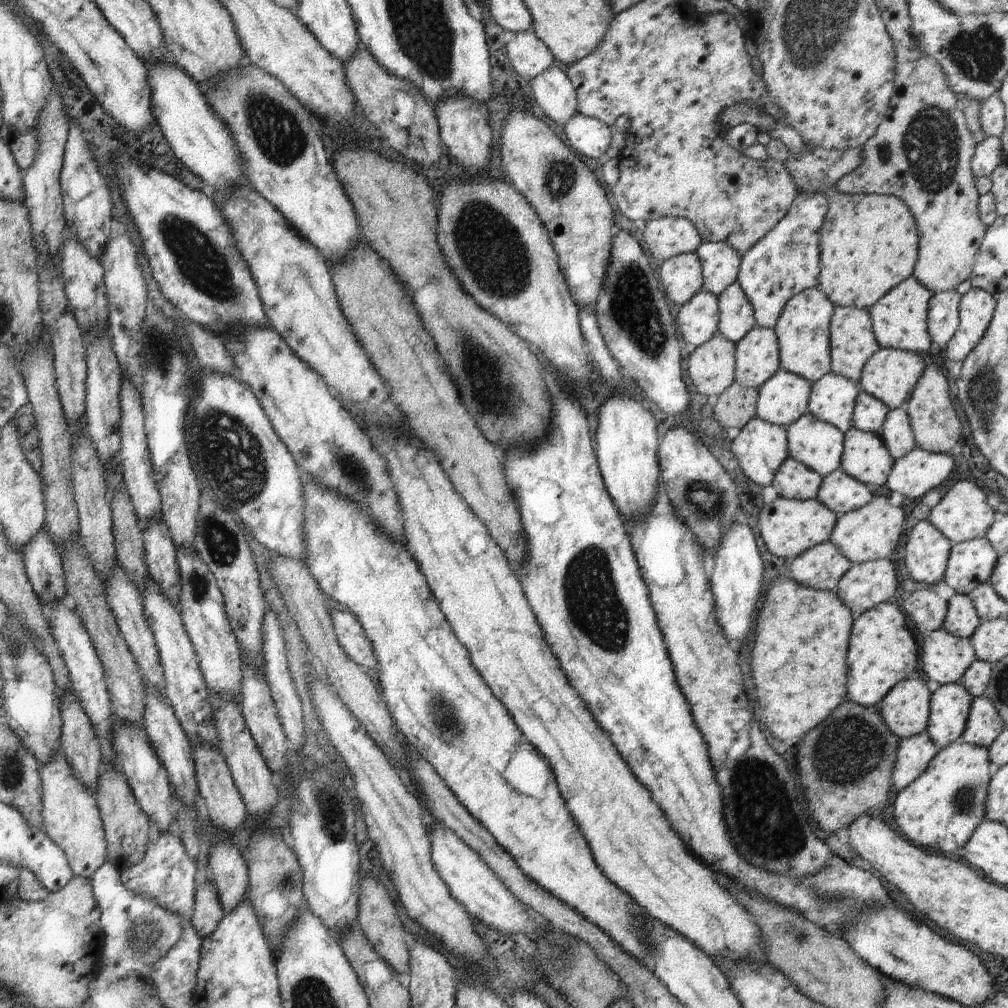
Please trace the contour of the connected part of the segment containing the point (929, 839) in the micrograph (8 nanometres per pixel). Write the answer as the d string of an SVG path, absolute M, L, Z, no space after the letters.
M956 741L939 749L928 763L928 768L906 788L898 791L894 798L894 820L904 837L924 850L957 853L970 840L976 827L985 820L986 795L993 770L989 747Z

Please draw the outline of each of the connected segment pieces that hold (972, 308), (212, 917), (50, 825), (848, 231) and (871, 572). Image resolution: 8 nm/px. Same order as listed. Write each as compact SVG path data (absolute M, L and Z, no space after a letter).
M974 287L961 296L959 327L944 348L948 358L962 362L976 348L991 323L995 299L987 290Z
M212 881L205 882L196 892L191 925L203 939L216 930L224 915Z
M57 753L39 770L42 789L42 832L64 851L74 877L91 879L106 860L107 840L97 800L72 772L71 766Z
M835 186L826 189L823 193L828 197L828 212L824 215L824 222L819 230L819 247L820 247L820 268L818 288L833 302L834 305L841 307L856 307L859 309L870 310L886 293L889 293L894 287L899 285L903 280L913 276L913 270L918 258L918 229L916 220L903 200L892 195L845 195L839 193Z
M889 559L855 564L840 579L835 594L854 616L877 604L894 601L898 594L897 570Z

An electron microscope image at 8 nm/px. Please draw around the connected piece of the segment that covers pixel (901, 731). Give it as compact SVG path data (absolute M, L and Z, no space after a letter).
M916 675L897 682L877 705L888 728L905 739L927 729L931 696L926 683Z

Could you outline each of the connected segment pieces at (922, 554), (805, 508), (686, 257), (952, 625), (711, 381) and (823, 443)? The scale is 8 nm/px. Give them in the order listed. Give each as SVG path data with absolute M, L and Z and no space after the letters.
M928 520L913 526L904 548L904 566L912 580L926 586L944 582L947 560L956 543L945 537Z
M777 496L760 510L760 534L772 554L789 561L805 550L829 541L837 517L835 512L817 499L800 500Z
M696 253L673 256L659 267L658 278L666 296L682 306L703 288L703 272Z
M955 593L947 601L948 610L942 628L952 636L969 639L981 620L968 595Z
M719 331L708 342L699 347L687 350L690 360L688 360L688 376L690 376L694 386L698 388L700 394L704 396L718 396L724 392L735 381L735 343L724 338Z
M809 412L786 427L789 456L820 476L841 468L843 432Z

